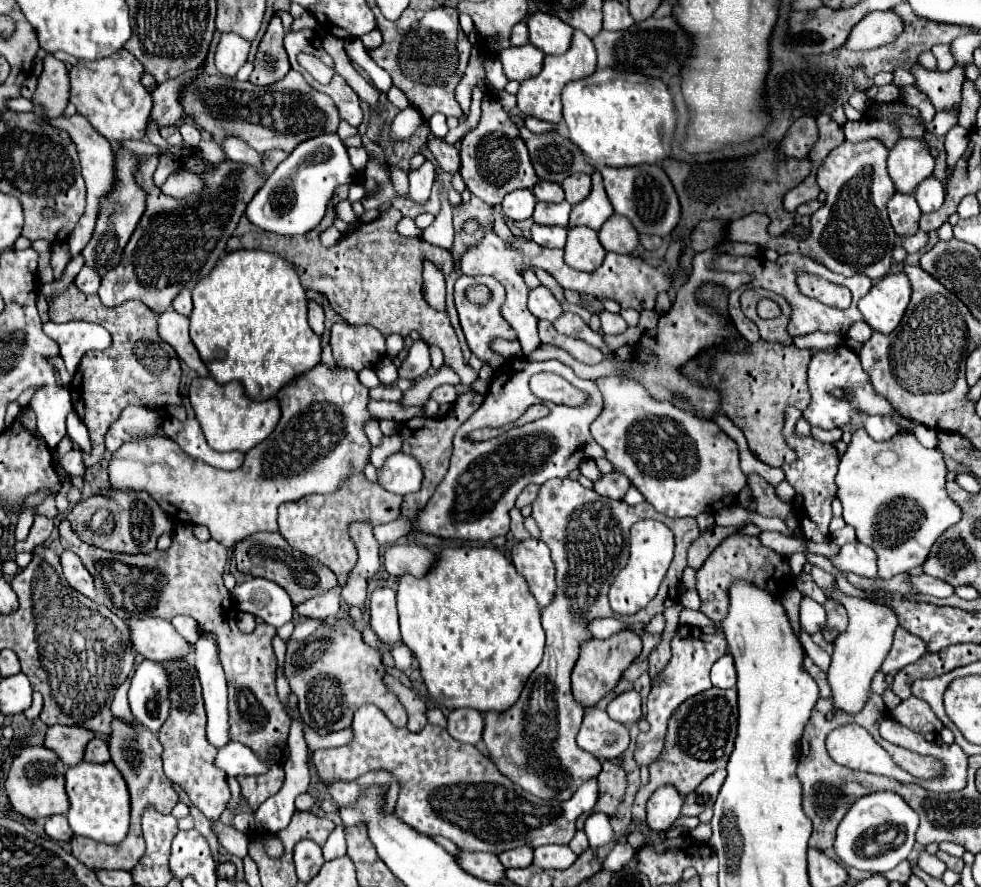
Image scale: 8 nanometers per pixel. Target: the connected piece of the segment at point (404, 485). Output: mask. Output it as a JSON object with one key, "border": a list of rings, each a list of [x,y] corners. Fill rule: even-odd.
{"border":[[[405,452],[391,454],[377,470],[377,484],[393,494],[411,494],[421,488],[423,470],[415,456]]]}

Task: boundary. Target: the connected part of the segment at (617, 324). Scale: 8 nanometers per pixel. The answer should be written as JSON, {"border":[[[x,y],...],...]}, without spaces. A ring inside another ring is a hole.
{"border":[[[601,310],[599,318],[601,318],[603,334],[623,334],[625,328],[627,328],[625,320],[621,318],[621,314],[611,314],[607,310]]]}

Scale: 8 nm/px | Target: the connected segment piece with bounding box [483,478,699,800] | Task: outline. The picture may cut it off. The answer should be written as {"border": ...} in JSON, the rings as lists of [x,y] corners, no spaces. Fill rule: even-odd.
{"border":[[[569,478],[549,480],[541,486],[539,496],[533,502],[533,518],[541,528],[541,540],[549,546],[551,558],[557,566],[557,598],[553,600],[553,606],[543,608],[541,614],[543,630],[547,634],[545,656],[529,676],[519,700],[509,710],[489,710],[485,714],[483,746],[487,756],[509,780],[543,800],[569,800],[585,780],[595,778],[601,772],[601,762],[575,744],[585,708],[571,696],[569,680],[579,658],[581,642],[591,638],[585,628],[587,622],[613,616],[628,625],[639,622],[647,624],[655,614],[661,614],[667,606],[677,604],[681,576],[687,568],[687,550],[691,542],[699,538],[699,526],[695,518],[667,518],[649,506],[649,502],[617,510],[581,508],[597,498],[599,496],[593,490],[587,490],[577,480]],[[643,518],[657,518],[671,528],[675,534],[675,558],[661,582],[657,596],[637,614],[623,616],[611,612],[607,592],[613,578],[625,566],[625,558],[629,556],[629,528]]]}

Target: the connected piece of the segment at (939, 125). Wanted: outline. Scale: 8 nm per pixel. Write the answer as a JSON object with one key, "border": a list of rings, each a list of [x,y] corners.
{"border":[[[943,110],[943,112],[937,112],[935,118],[929,122],[929,124],[924,124],[921,120],[927,132],[931,134],[937,134],[937,136],[945,136],[949,132],[949,128],[953,124],[957,124],[957,112],[951,112],[951,110]]]}

